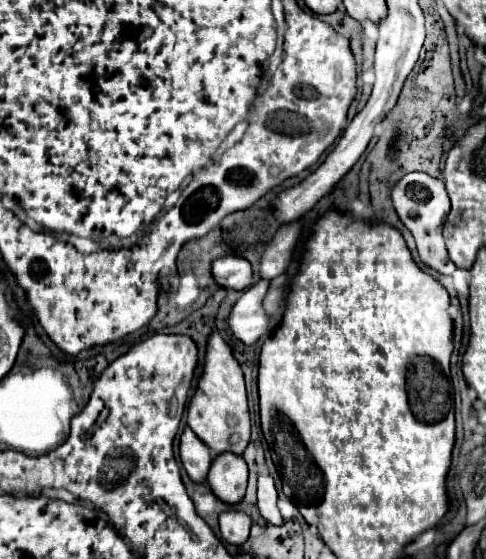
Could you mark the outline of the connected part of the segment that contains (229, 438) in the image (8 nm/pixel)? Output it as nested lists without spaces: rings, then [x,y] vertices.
[[[212,333],[208,339],[204,375],[200,377],[198,389],[188,405],[188,427],[216,455],[224,451],[242,455],[246,445],[250,443],[250,411],[248,411],[244,373],[240,363],[232,355],[232,349],[218,333]]]

